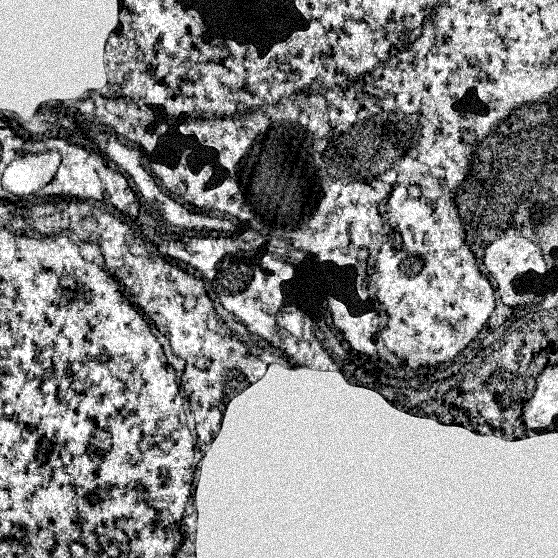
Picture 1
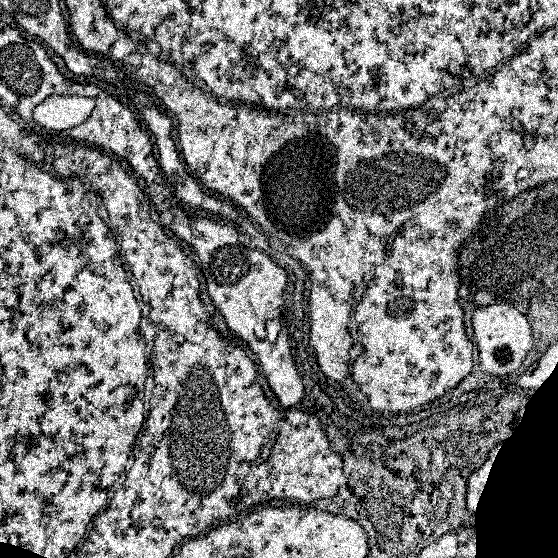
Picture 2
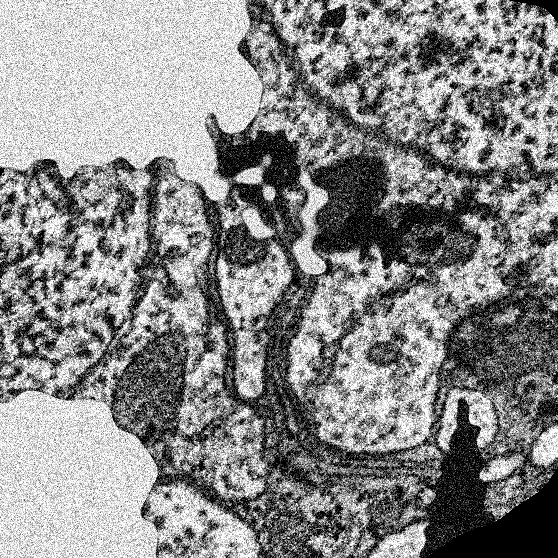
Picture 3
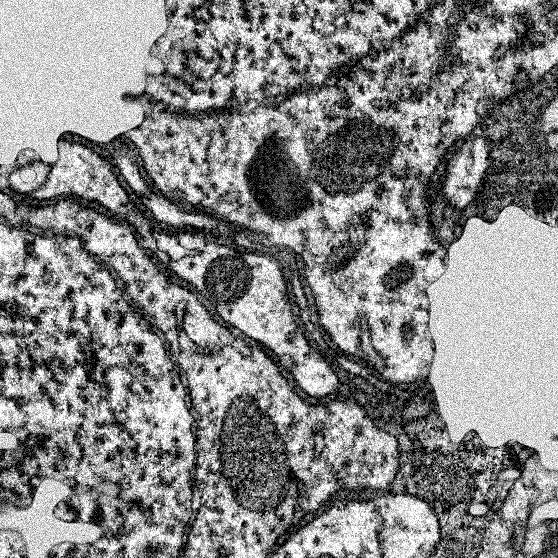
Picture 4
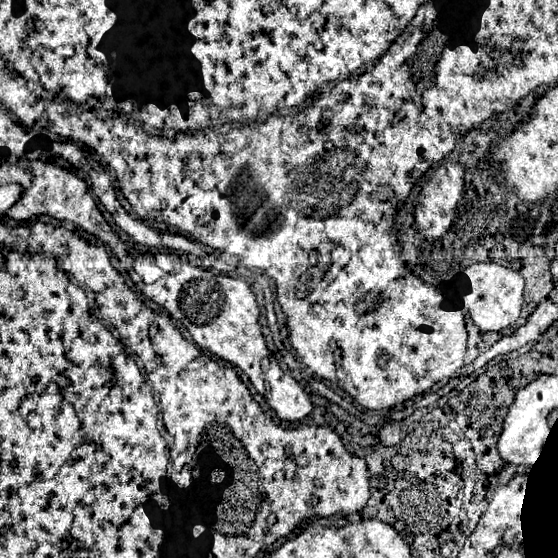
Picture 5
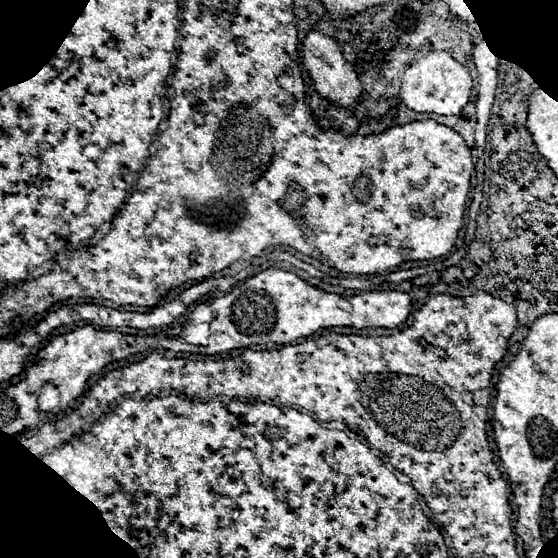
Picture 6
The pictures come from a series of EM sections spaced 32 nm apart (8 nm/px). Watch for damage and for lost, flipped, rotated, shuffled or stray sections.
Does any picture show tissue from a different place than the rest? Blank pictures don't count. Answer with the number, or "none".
none

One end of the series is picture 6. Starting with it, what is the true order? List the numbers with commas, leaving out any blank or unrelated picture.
6, 5, 4, 3, 2, 1

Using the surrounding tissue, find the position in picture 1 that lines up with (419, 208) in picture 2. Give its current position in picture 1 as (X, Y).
(400, 166)

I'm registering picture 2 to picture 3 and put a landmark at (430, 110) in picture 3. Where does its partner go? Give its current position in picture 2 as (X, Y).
(340, 67)

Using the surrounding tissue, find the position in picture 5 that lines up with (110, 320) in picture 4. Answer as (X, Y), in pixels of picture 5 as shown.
(84, 340)

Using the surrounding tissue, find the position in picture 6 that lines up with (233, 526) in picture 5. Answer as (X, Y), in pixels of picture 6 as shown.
(449, 431)

